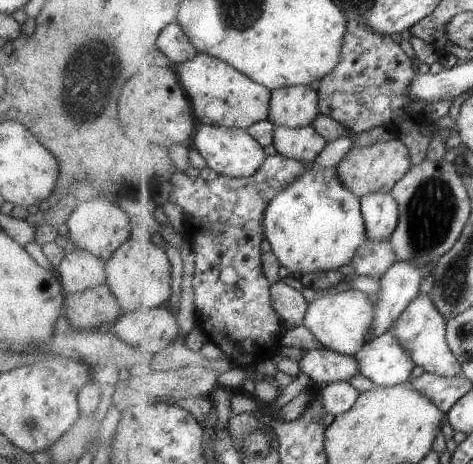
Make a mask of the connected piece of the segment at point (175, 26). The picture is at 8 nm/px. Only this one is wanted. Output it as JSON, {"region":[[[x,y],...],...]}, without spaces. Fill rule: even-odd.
{"region":[[[178,22],[170,23],[159,35],[157,47],[174,61],[175,66],[195,57],[199,51],[196,45],[191,43],[187,32]]]}

